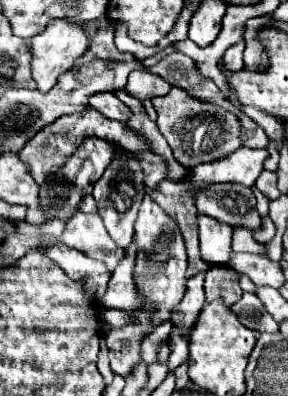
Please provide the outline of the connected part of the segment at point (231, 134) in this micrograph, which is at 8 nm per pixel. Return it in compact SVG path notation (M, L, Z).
M172 87L168 95L152 99L152 105L158 113L156 125L160 133L166 137L168 145L176 161L184 167L194 167L196 163L210 163L212 159L222 159L232 151L242 147L242 125L238 117L214 117L204 111L206 103L196 101L188 95L188 91L180 91L180 87Z

